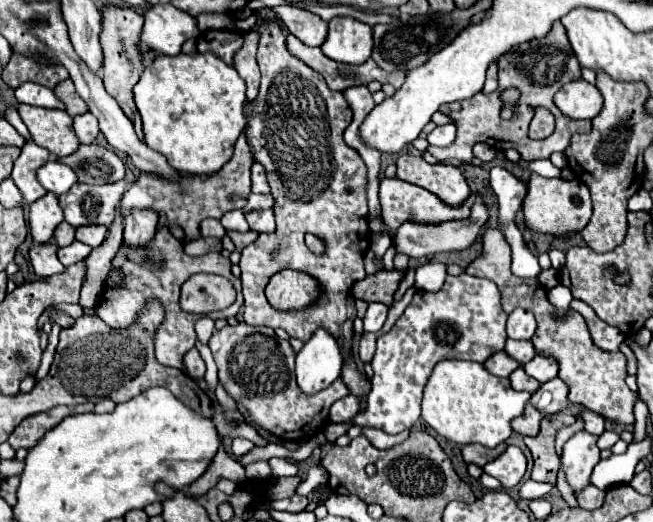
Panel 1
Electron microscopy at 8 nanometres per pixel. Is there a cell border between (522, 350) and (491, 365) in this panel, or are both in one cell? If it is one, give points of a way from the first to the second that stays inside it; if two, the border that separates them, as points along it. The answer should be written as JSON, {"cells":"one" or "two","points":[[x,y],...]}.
{"cells":"two","points":[[504,350],[512,359],[514,359],[514,361],[520,362],[521,366]]}

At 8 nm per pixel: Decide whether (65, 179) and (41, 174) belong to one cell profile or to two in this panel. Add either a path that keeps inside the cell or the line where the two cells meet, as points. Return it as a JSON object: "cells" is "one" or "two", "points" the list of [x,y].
{"cells":"one","points":[[53,177]]}

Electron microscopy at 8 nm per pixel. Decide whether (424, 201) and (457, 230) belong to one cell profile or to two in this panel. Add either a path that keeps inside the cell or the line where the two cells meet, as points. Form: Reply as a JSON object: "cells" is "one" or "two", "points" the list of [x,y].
{"cells":"two","points":[[392,231],[400,228],[400,225],[403,225],[405,222],[437,225],[446,221],[468,218],[473,202],[476,202],[478,195]]}

